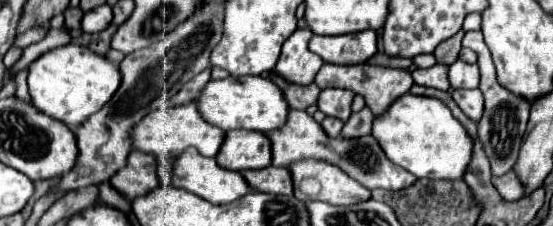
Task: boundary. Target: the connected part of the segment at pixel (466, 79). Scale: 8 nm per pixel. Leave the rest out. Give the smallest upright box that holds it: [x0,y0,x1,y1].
[448,60,480,90]

